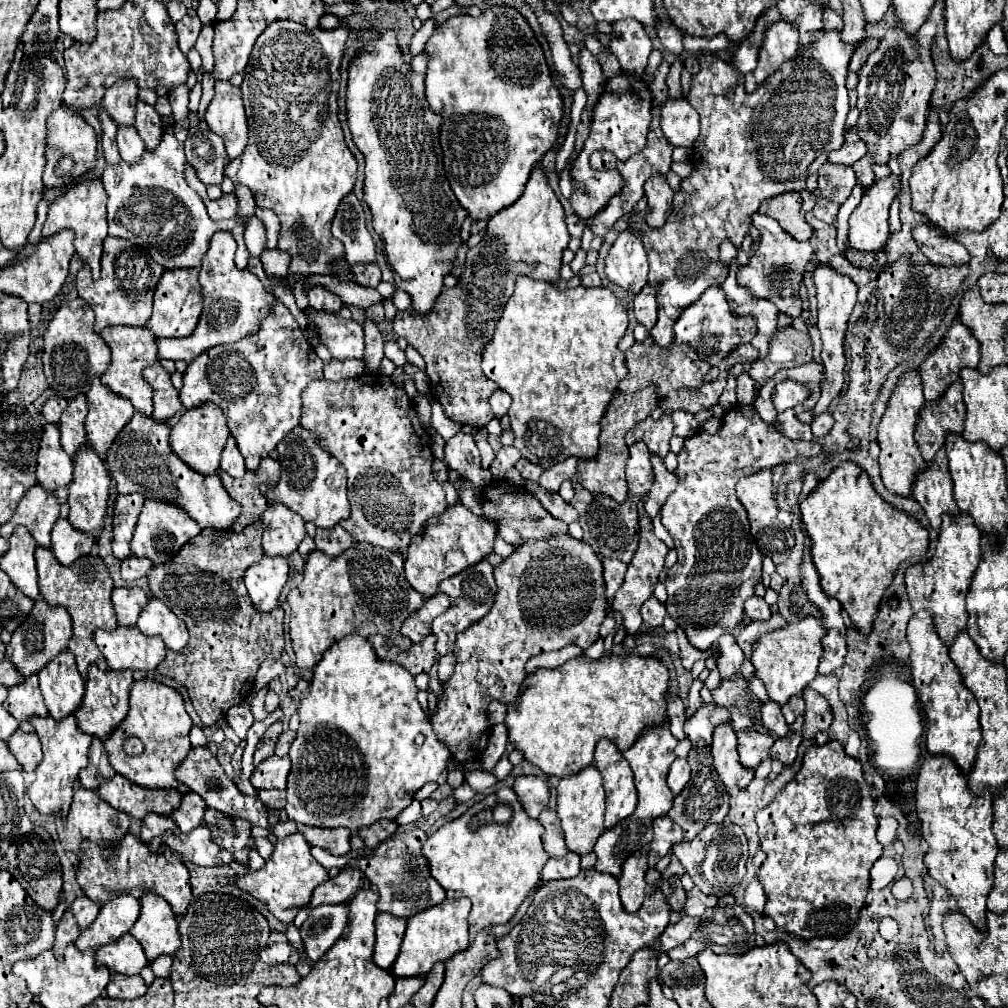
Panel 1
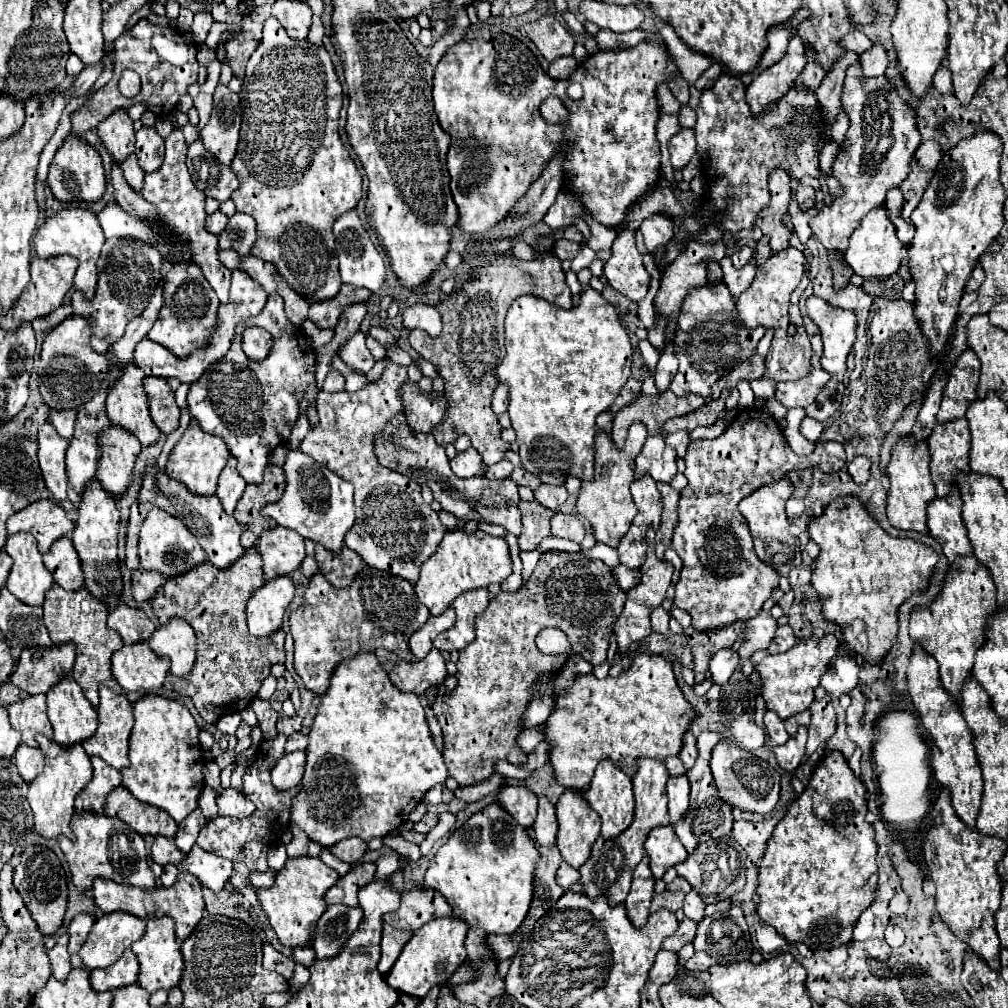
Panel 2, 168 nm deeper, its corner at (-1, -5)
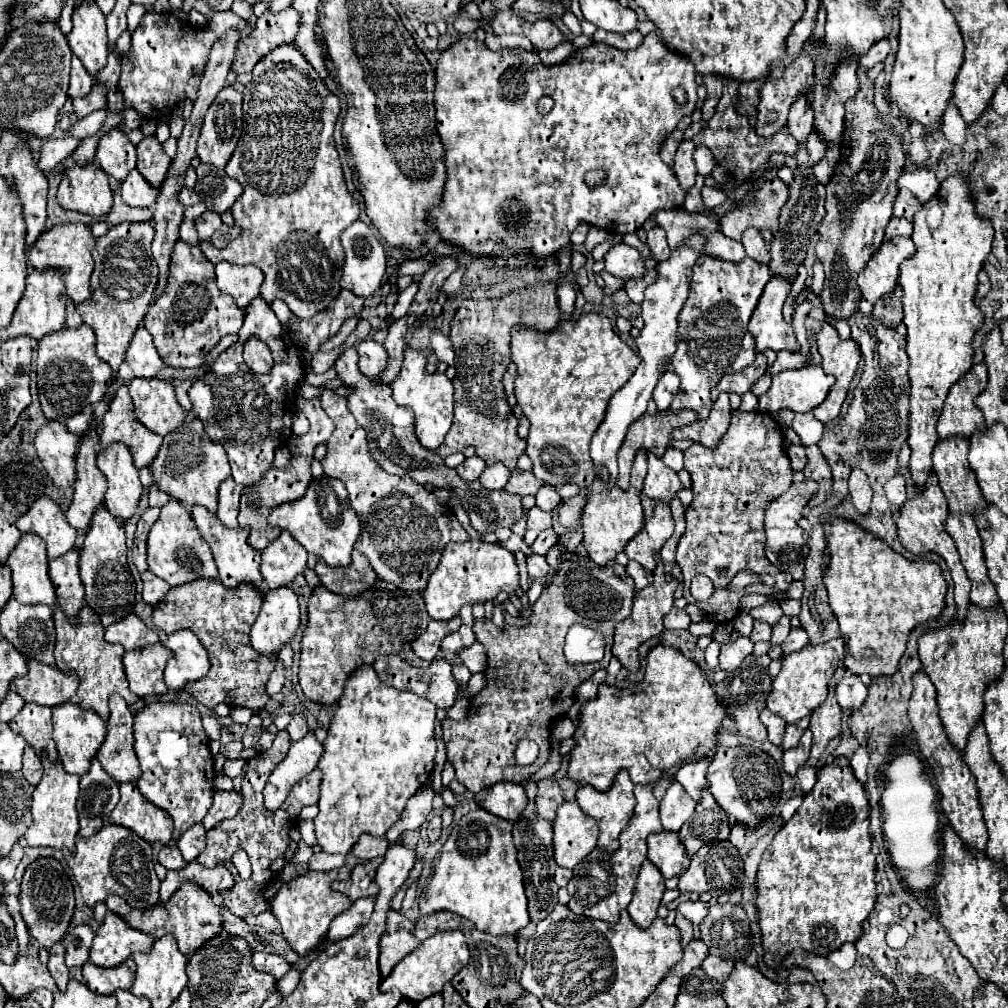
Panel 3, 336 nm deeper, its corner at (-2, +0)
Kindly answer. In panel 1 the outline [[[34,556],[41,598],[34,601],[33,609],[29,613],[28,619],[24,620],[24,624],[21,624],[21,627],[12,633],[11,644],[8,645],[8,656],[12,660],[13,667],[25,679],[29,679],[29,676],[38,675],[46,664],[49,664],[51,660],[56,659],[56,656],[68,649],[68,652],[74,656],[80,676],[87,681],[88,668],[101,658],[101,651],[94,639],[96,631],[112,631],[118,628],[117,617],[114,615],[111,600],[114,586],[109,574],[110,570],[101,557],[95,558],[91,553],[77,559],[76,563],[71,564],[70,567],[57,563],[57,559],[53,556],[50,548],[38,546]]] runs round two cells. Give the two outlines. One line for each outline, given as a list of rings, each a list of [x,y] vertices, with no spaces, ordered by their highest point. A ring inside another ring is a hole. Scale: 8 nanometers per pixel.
[[[38,546],[34,553],[38,573],[41,598],[50,607],[62,607],[69,613],[73,637],[68,644],[68,652],[73,654],[78,672],[87,681],[88,668],[101,658],[101,651],[95,644],[96,631],[112,631],[118,628],[117,617],[112,606],[113,582],[110,570],[101,557],[82,556],[70,567],[57,563],[50,548]]]
[[[38,598],[34,601],[28,619],[25,619],[24,624],[12,633],[11,644],[8,645],[8,656],[12,660],[13,667],[25,679],[29,679],[29,676],[38,675],[46,664],[68,649],[72,637],[72,623],[65,608],[50,607],[44,599]]]

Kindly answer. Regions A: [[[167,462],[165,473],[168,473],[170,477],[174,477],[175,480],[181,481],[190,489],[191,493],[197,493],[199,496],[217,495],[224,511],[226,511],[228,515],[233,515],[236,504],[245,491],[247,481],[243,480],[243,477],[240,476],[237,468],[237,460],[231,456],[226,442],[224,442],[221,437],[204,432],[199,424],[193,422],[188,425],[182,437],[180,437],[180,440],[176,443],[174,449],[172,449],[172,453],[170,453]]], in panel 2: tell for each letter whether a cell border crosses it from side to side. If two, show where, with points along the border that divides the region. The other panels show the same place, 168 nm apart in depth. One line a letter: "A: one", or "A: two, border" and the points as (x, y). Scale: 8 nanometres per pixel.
A: two, border (231, 456), (217, 477), (215, 493)

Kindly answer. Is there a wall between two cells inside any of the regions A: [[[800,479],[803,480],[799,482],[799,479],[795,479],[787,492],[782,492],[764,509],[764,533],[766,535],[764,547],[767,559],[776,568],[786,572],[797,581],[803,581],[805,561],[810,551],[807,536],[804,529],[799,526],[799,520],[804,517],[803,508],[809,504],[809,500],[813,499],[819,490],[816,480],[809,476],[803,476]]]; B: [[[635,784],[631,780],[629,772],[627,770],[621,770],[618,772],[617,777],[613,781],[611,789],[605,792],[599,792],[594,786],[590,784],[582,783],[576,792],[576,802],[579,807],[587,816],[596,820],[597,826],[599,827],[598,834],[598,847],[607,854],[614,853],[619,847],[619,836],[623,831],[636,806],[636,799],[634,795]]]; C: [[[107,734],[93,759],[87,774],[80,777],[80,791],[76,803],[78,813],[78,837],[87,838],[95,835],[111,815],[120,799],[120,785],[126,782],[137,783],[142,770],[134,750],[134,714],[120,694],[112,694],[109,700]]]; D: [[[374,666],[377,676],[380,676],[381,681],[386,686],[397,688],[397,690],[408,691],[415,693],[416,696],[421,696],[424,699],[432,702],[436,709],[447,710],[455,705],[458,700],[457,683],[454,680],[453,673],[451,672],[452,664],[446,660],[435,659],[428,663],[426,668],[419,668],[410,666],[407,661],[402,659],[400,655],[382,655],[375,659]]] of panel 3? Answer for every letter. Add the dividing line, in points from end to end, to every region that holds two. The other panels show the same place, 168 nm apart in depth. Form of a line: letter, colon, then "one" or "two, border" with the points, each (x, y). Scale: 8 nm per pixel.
A: one
B: one
C: two, border (95, 759), (107, 772), (119, 785)
D: one

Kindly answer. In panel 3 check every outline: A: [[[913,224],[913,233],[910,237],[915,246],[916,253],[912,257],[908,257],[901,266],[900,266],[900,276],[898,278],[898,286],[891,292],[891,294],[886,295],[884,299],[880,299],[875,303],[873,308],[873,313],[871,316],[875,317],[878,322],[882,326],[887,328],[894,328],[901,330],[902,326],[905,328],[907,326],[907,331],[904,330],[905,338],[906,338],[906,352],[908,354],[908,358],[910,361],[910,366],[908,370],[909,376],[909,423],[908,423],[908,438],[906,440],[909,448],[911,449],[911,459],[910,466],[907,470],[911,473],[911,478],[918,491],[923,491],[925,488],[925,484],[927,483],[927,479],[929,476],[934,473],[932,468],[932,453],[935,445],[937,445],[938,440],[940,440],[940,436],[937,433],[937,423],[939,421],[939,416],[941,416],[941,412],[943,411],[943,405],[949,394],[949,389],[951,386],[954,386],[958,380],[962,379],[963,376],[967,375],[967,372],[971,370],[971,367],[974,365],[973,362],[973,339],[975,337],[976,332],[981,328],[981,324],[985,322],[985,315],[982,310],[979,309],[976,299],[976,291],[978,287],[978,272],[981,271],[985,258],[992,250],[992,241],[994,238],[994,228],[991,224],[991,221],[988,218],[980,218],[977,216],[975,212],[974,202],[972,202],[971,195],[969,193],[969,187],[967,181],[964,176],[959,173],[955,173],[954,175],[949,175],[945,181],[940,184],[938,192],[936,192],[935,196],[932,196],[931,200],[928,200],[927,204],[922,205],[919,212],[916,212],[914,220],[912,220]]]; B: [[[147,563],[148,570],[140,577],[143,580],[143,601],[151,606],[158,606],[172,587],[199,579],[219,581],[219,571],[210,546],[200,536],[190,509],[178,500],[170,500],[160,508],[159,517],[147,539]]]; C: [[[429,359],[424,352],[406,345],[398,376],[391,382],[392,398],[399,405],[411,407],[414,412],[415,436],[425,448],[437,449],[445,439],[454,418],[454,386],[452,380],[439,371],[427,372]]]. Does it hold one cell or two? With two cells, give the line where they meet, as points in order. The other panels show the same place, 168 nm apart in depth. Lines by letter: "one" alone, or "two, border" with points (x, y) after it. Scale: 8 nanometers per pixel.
A: two, border (899, 284), (902, 292), (901, 309), (903, 312), (903, 325)
B: two, border (148, 569), (160, 577), (171, 587)
C: one

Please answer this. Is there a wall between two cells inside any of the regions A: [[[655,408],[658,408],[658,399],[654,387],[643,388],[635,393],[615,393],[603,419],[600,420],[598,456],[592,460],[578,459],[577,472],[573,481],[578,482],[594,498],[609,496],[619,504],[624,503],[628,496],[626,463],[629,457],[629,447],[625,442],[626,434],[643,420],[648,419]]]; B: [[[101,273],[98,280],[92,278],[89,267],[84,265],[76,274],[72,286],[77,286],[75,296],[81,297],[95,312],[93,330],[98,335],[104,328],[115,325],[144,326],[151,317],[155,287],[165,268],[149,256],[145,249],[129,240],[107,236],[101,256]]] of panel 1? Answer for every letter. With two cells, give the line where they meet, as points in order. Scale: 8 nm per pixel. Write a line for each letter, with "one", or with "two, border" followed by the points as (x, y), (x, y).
A: one
B: one

